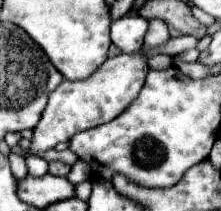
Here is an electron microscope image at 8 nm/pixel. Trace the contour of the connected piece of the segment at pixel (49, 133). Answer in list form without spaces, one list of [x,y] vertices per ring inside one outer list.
[[[176,36],[158,48],[142,48],[132,54],[120,54],[116,58],[108,58],[104,62],[104,66],[100,66],[100,70],[96,70],[96,74],[92,74],[92,78],[88,78],[88,80],[82,80],[82,82],[64,80],[56,90],[52,90],[48,94],[48,106],[42,112],[38,126],[34,128],[34,134],[30,140],[32,146],[28,150],[28,156],[42,156],[44,152],[52,150],[58,142],[70,140],[76,132],[100,126],[100,124],[116,118],[136,98],[136,94],[144,86],[148,58],[158,56],[158,54],[178,56],[184,50],[194,48],[196,42],[198,40],[192,36]]]

